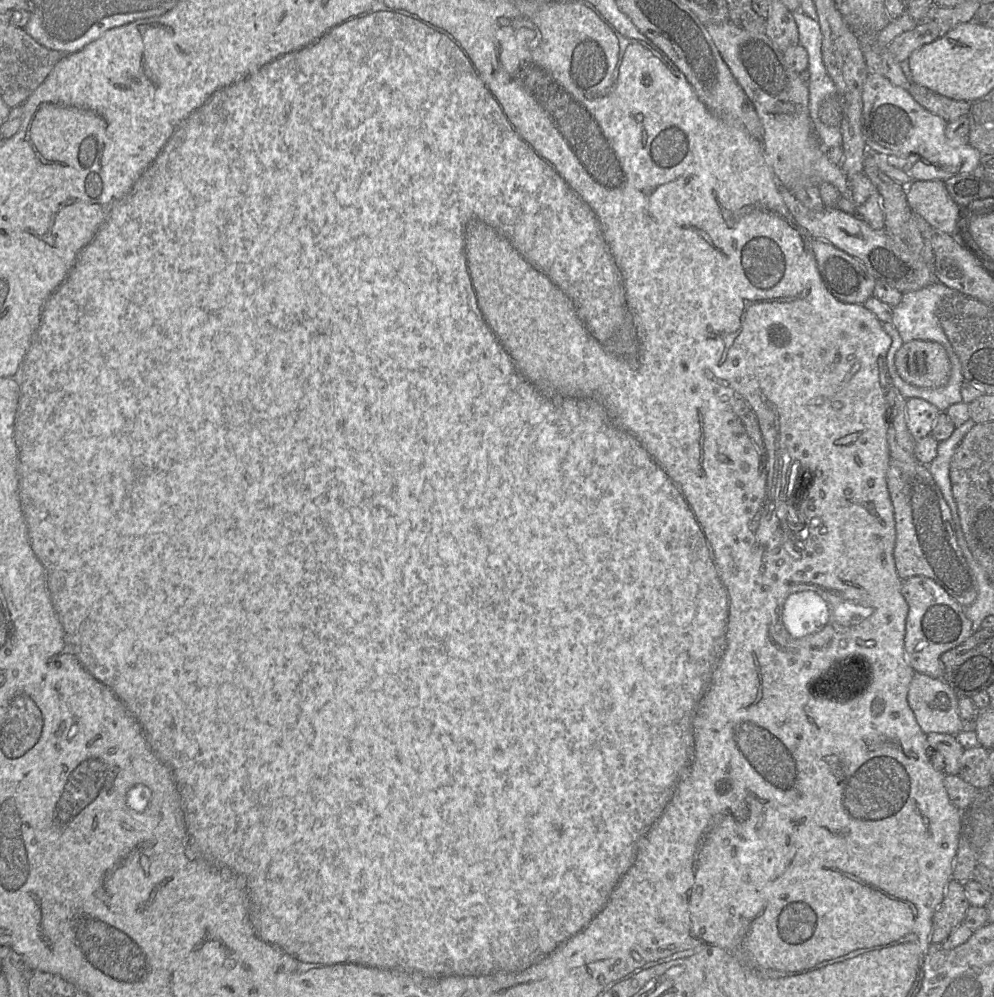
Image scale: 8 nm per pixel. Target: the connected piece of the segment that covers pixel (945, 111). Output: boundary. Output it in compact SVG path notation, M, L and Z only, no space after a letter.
M914 82L911 83L908 91L923 108L943 118L947 123L969 114L972 105L968 101L950 99Z

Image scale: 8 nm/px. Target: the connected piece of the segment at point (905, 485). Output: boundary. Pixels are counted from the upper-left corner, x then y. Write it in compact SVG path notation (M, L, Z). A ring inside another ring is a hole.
M890 458L886 480L895 519L896 539L893 556L898 576L901 580L918 575L926 576L943 587L962 607L972 604L977 597L976 581L957 543L950 509L928 466Z

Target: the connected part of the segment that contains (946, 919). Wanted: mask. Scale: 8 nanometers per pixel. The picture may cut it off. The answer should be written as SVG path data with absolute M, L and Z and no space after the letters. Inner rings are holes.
M950 880L946 887L944 899L933 916L931 945L941 945L953 930L959 926L970 907L963 885Z

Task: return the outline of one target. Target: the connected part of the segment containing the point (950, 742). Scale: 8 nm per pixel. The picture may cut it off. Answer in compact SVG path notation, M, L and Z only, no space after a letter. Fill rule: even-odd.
M930 733L926 735L926 740L932 766L936 769L936 758L932 758L930 752L936 752L944 759L944 774L958 775L964 748L957 742L955 736L944 733Z

